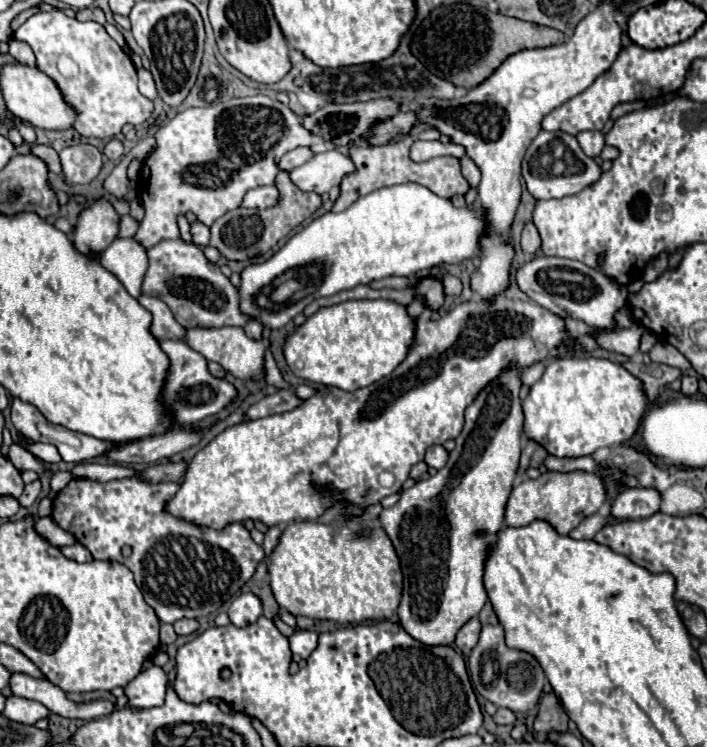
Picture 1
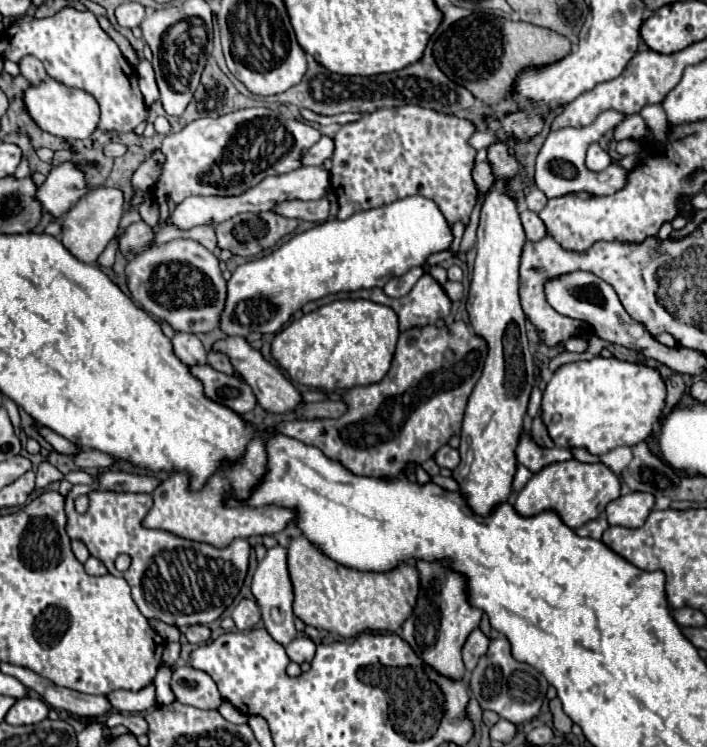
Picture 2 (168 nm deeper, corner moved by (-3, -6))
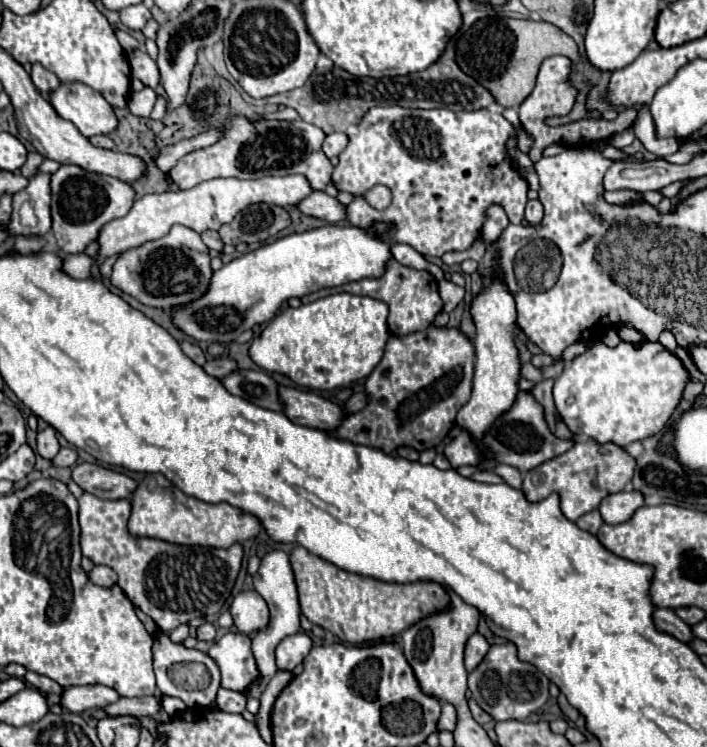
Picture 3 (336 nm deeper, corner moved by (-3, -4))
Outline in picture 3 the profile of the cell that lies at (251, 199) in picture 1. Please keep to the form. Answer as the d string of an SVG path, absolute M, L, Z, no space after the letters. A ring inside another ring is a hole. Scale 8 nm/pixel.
M313 191L307 199L303 199L297 209L303 213L303 215L309 215L309 217L317 217L317 219L323 219L327 223L339 223L339 221L345 221L345 207L335 199L335 197L329 197L327 193L323 191Z

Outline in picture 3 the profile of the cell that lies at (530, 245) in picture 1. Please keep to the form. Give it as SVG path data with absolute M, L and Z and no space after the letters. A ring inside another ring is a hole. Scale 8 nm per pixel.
M529 201L525 207L525 219L529 225L537 225L543 219L543 205L539 201Z

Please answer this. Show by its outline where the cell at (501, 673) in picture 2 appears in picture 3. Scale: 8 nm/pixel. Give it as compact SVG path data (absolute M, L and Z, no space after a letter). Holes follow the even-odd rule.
M503 643L493 645L475 671L469 673L469 691L473 693L473 699L479 703L479 707L493 719L525 721L549 699L549 679L535 665L519 661L517 647L513 643Z

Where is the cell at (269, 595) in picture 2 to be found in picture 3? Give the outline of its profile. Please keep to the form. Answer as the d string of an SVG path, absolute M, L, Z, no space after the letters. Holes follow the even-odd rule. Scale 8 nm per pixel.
M275 549L271 553L267 553L261 559L261 567L257 571L257 575L253 575L253 587L255 591L265 599L265 603L269 605L269 613L271 619L267 623L267 627L259 629L257 635L253 635L253 655L259 663L259 671L261 677L257 679L257 683L253 683L253 687L245 693L247 697L259 697L265 689L265 685L269 683L269 679L275 675L277 665L273 665L275 661L275 647L289 635L299 633L299 601L297 601L297 587L295 587L295 579L293 579L293 571L289 565L289 555L281 549Z

